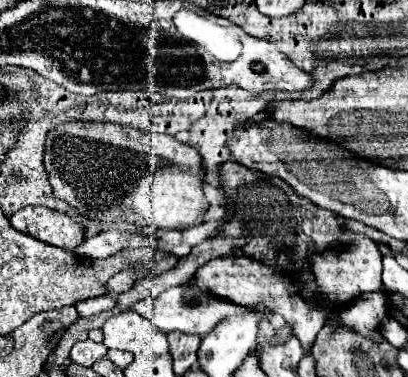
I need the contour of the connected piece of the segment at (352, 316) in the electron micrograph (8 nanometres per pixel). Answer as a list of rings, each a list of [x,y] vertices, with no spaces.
[[[368,292],[362,294],[358,300],[350,304],[350,308],[344,312],[344,326],[350,326],[358,330],[360,334],[380,340],[378,326],[382,316],[388,312],[388,302],[382,292]]]

